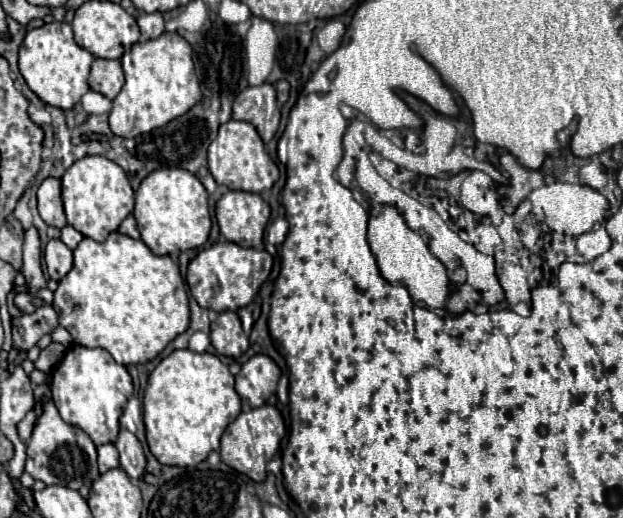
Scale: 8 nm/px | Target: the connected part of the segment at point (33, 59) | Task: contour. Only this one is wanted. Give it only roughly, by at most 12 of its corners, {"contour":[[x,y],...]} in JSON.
{"contour":[[68,22],[26,32],[18,64],[44,104],[70,110],[94,56]]}

